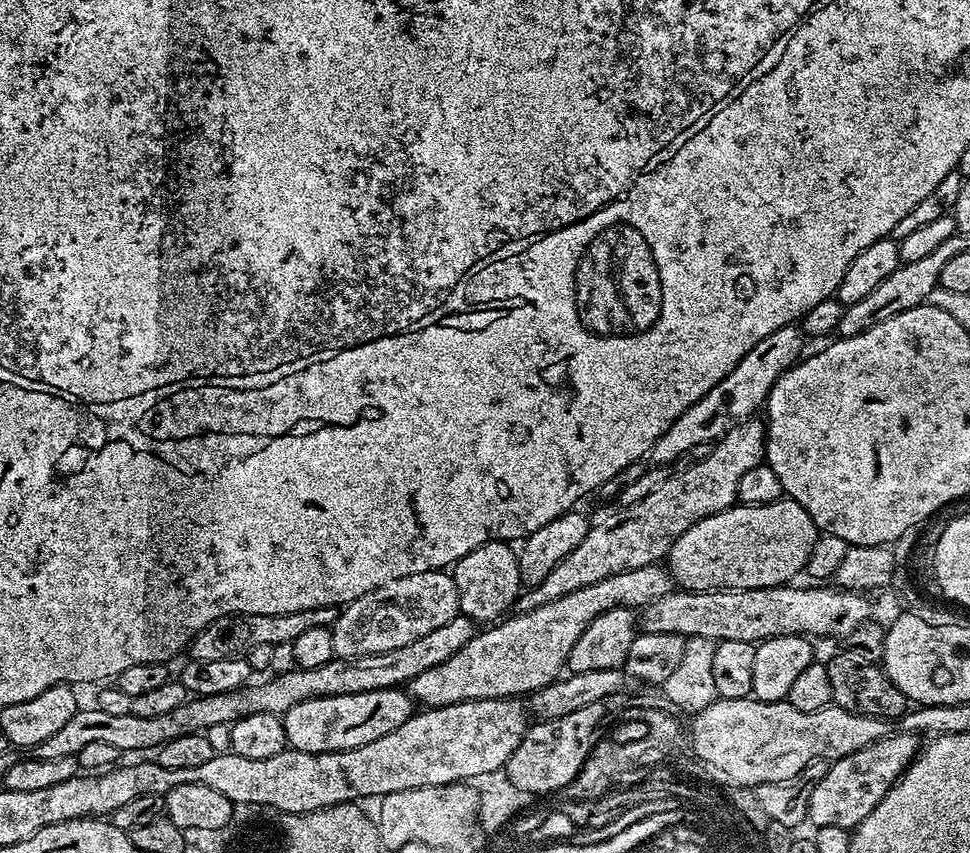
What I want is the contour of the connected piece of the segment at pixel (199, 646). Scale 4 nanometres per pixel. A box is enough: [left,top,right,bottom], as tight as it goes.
[186,608,336,662]

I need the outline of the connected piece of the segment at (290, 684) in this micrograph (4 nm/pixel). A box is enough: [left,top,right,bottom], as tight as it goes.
[34,614,477,760]

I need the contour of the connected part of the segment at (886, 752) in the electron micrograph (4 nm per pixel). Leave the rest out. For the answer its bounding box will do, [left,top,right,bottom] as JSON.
[807,730,921,830]

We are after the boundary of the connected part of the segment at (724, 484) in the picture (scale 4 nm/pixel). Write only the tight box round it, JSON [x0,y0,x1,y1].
[518,418,765,612]

